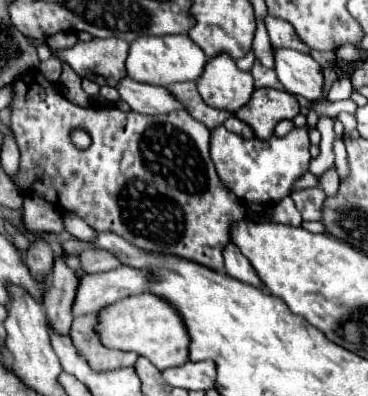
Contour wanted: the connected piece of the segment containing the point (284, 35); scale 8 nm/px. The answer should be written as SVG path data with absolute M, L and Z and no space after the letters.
M266 16L266 28L268 28L268 34L270 34L270 40L274 46L282 46L282 48L294 48L298 52L310 52L302 42L300 38L294 34L294 28L290 22L286 20L280 20L276 16Z

